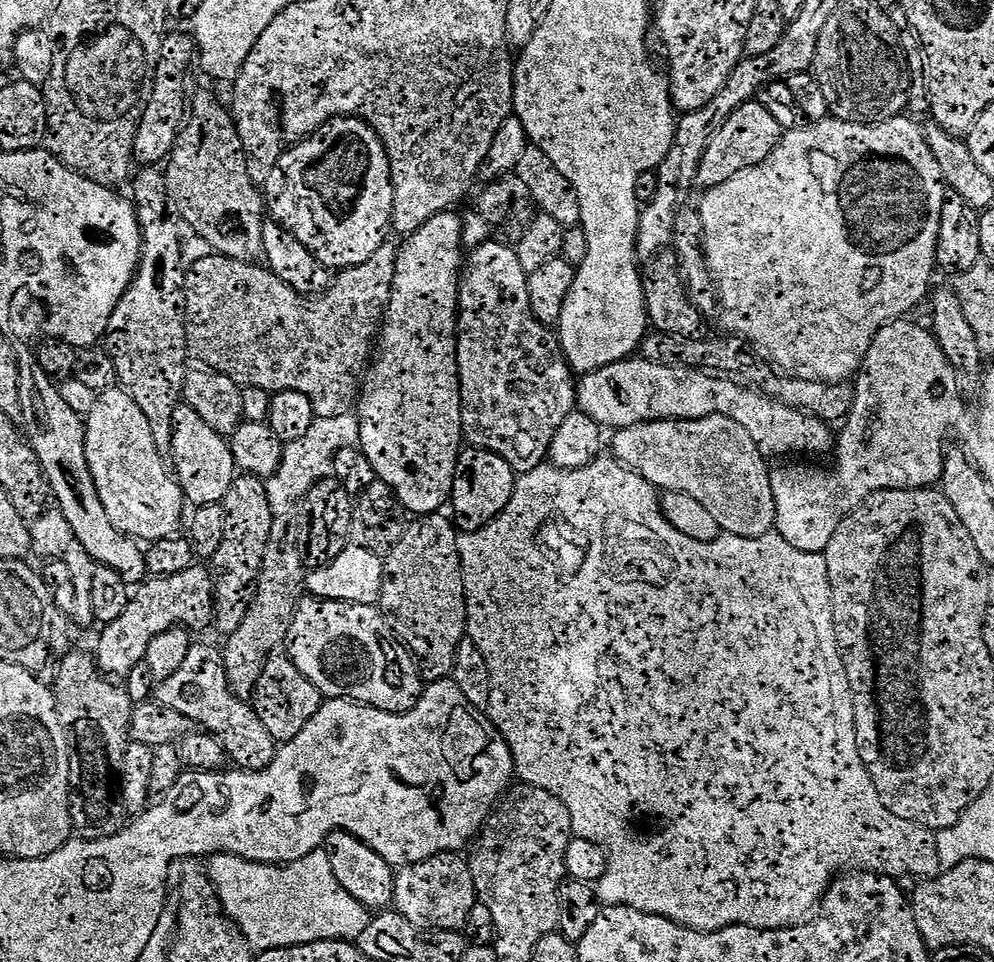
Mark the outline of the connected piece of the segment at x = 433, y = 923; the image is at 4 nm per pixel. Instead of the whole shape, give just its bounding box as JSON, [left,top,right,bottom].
[392,852,478,932]

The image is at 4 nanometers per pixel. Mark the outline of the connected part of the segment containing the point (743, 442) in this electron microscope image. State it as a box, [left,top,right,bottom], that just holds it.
[611,416,776,538]

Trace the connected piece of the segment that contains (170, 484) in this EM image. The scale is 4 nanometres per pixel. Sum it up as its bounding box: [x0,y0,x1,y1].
[84,386,186,542]

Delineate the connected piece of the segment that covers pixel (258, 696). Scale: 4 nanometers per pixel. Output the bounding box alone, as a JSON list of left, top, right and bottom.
[250,654,322,742]

